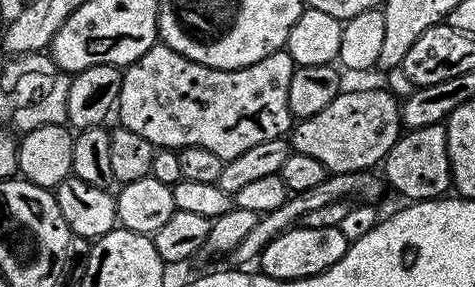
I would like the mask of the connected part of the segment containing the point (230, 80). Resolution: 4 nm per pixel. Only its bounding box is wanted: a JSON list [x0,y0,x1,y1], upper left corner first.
[114,41,294,161]

